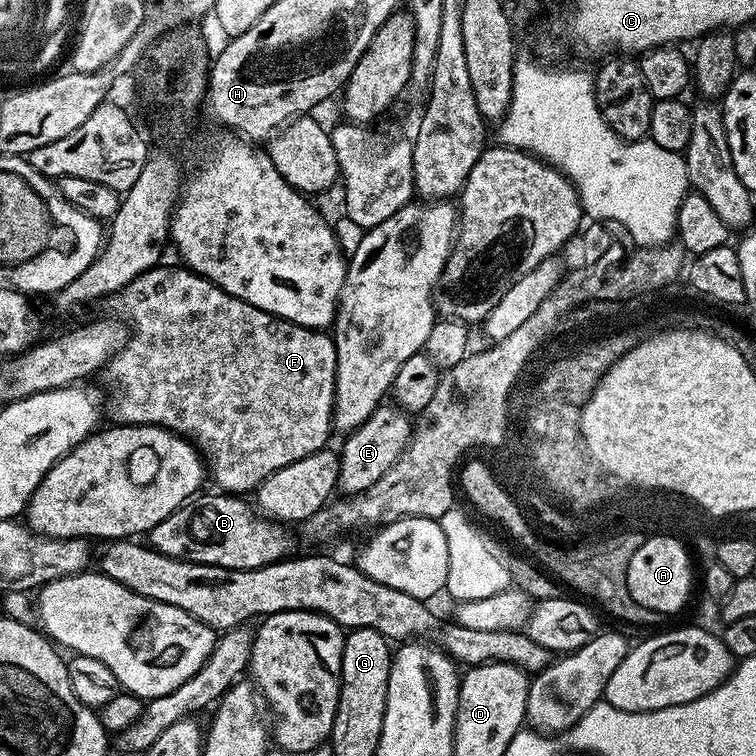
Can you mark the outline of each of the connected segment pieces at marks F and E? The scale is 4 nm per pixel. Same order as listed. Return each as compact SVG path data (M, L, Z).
M157 266L151 268L149 272L143 272L138 278L134 278L134 282L130 282L122 291L116 293L115 296L111 297L110 304L117 317L121 321L126 322L127 327L130 329L130 335L127 344L124 349L120 352L115 352L113 356L108 359L107 364L102 369L102 377L104 376L103 387L109 388L112 391L112 405L107 405L106 416L108 416L113 425L118 424L153 424L159 428L168 428L171 432L177 432L178 435L184 437L186 440L192 441L196 445L201 456L204 457L204 462L207 471L210 473L210 480L217 484L217 489L223 490L228 494L248 494L255 490L260 483L266 478L270 478L270 474L274 474L278 470L282 470L282 466L290 466L290 462L298 462L298 458L306 458L310 454L321 451L325 447L324 444L328 440L328 435L333 435L334 432L334 409L336 407L336 342L335 339L327 331L317 330L314 328L303 328L298 326L294 322L289 320L283 320L278 318L274 314L266 314L266 310L258 310L258 306L250 306L250 302L242 302L242 298L234 298L230 294L226 294L226 290L222 290L214 282L210 282L204 276L198 275L187 266L179 266L180 268L164 268L165 266Z
M389 402L381 403L380 407L374 409L370 418L362 422L360 428L347 433L343 437L344 449L339 449L340 457L340 477L336 483L337 489L344 496L357 496L359 492L365 492L406 450L408 440L412 437L414 431L414 420L409 413L405 412L403 407L396 408Z

